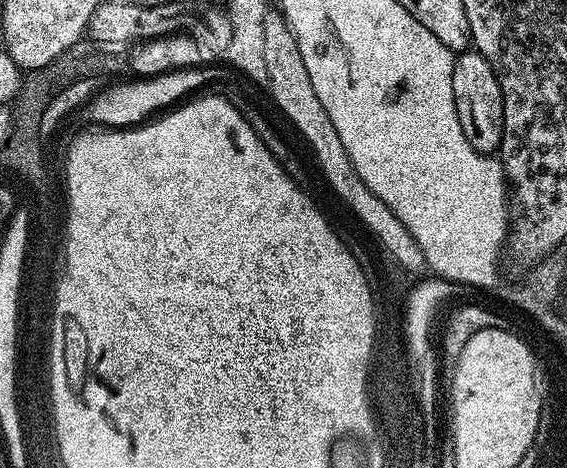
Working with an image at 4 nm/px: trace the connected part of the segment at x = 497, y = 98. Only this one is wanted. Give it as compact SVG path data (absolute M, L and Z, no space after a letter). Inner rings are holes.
M460 51L454 57L454 107L458 111L458 123L466 131L466 139L481 153L499 150L500 140L504 134L504 100L502 87L494 67L477 51Z

